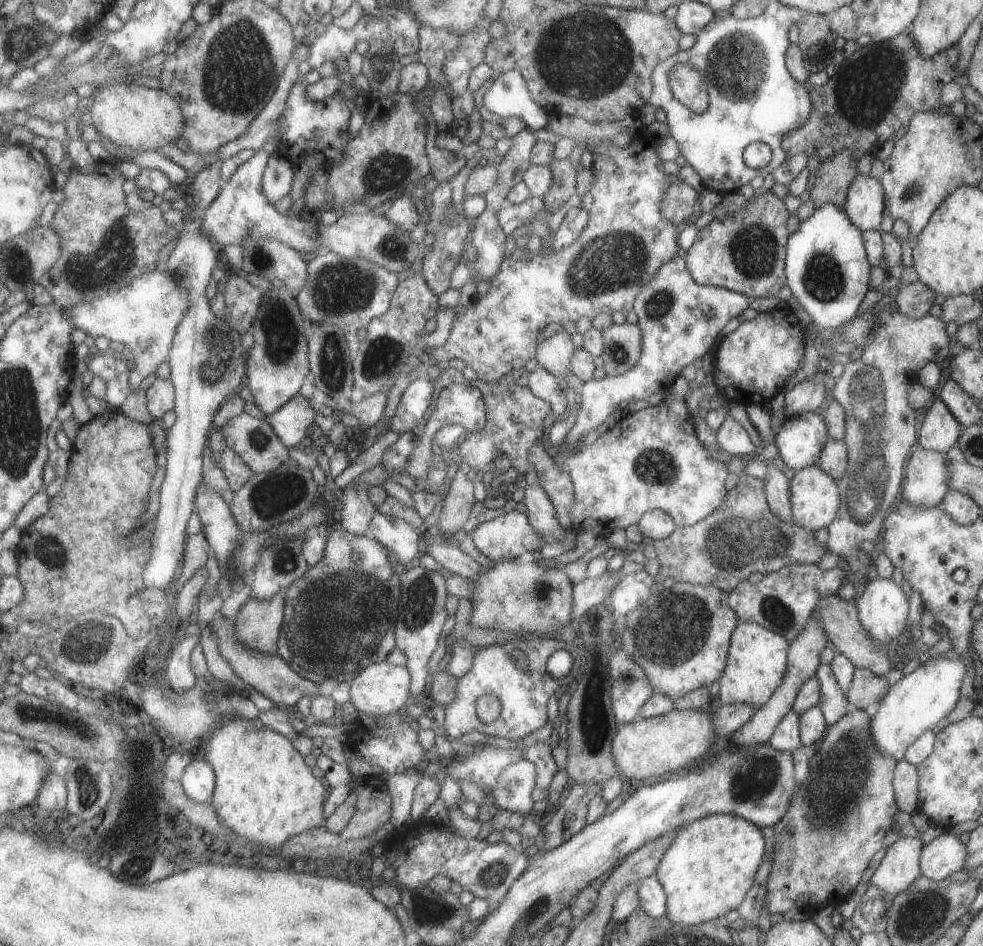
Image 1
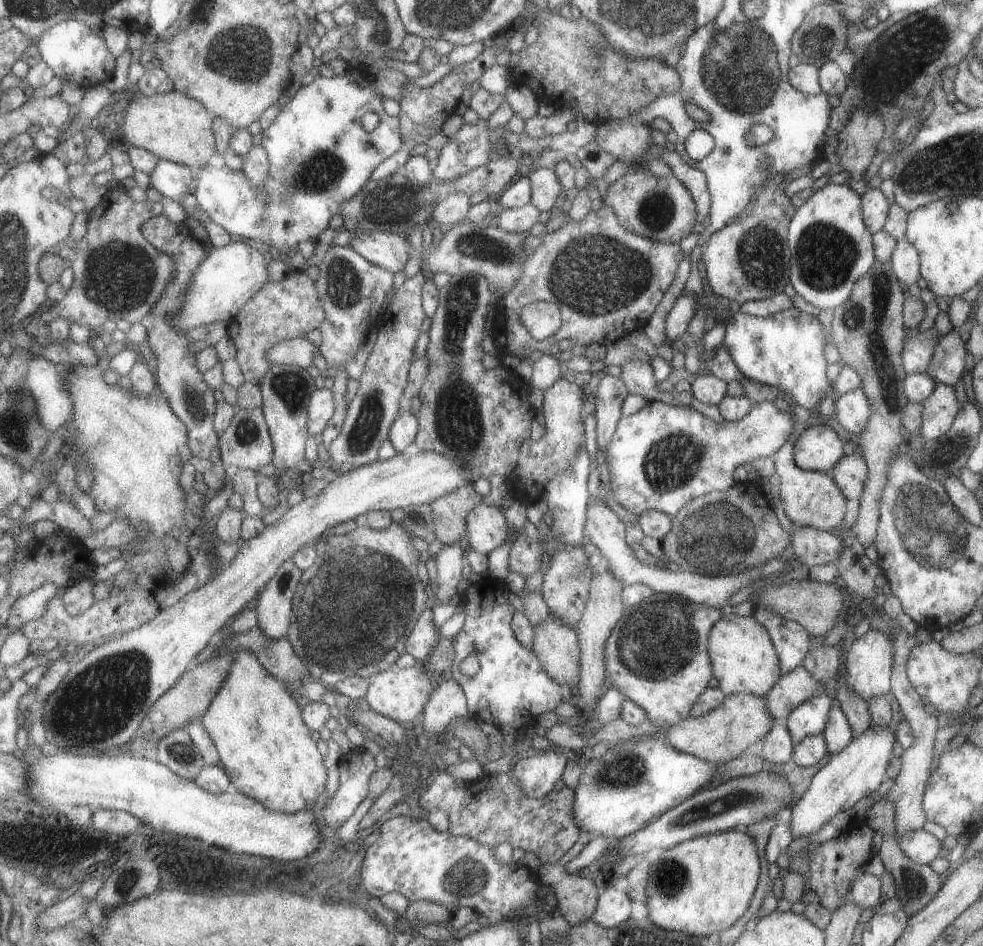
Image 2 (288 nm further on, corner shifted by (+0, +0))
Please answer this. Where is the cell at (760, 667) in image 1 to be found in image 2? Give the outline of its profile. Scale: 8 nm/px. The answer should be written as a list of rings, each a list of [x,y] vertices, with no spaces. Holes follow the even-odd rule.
[[[727,612],[725,618],[717,622],[709,640],[709,652],[713,654],[713,670],[719,688],[727,696],[749,694],[763,698],[783,676],[781,660],[769,630],[745,612]]]

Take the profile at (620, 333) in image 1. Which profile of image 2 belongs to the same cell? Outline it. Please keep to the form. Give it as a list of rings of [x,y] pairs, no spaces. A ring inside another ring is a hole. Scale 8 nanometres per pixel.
[[[627,360],[621,366],[621,378],[623,382],[627,382],[627,388],[631,390],[631,394],[643,394],[647,396],[649,402],[657,402],[657,404],[669,404],[669,406],[683,406],[683,408],[691,408],[693,402],[693,392],[659,392],[655,388],[657,380],[653,376],[653,366],[647,360]]]

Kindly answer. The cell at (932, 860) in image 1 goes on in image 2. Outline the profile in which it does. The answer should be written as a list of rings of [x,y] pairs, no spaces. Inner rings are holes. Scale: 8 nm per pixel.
[[[925,830],[899,838],[899,848],[903,850],[905,856],[909,856],[919,866],[929,866],[933,860],[945,854],[941,848],[941,842]]]

